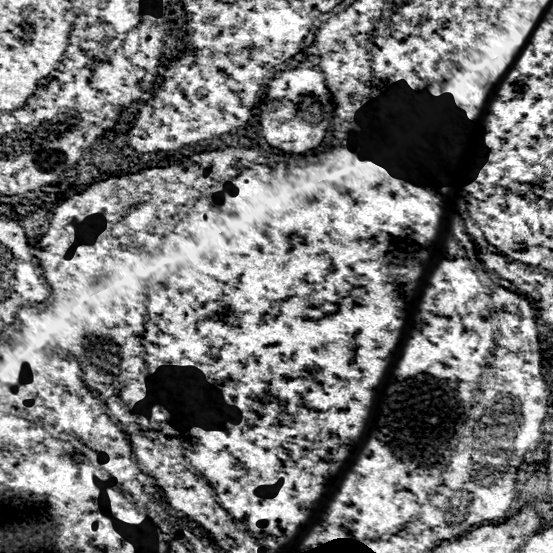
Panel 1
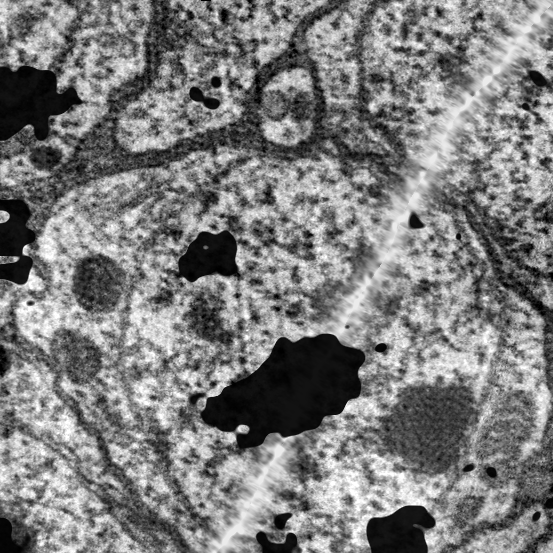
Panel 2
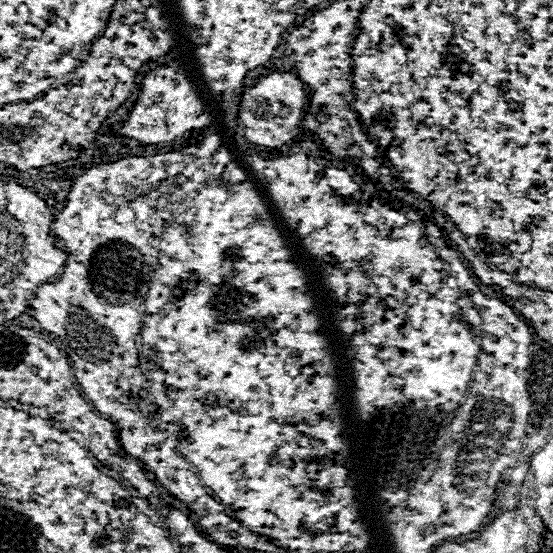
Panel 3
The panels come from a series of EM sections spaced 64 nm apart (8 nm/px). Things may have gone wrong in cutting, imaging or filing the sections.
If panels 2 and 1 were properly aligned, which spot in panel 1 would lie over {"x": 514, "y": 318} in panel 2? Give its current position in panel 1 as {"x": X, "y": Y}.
{"x": 502, "y": 310}

